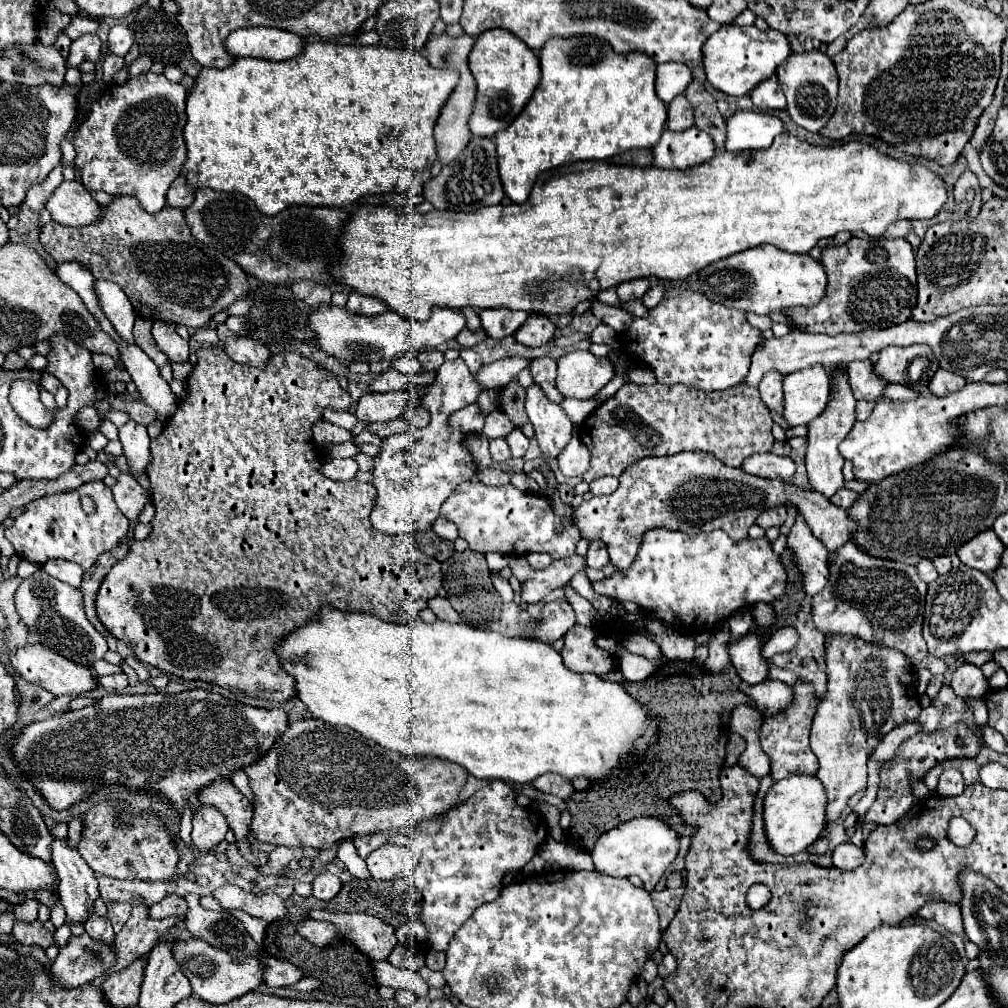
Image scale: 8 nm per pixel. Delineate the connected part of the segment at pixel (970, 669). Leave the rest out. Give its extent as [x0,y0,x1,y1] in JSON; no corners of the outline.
[949,664,989,698]

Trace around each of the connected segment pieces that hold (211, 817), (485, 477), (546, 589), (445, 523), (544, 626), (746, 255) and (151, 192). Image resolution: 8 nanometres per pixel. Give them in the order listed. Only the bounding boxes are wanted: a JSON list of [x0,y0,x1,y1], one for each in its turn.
[[193,806,229,854],[477,468,511,486],[509,554,585,604],[433,518,457,540],[537,602,575,644],[699,244,827,314],[73,72,187,214]]

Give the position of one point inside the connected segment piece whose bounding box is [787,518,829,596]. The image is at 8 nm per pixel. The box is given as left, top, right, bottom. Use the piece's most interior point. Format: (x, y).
(810, 555)

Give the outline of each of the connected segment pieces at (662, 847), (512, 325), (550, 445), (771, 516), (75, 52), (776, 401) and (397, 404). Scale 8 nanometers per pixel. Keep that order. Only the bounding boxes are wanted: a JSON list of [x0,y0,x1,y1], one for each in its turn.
[[591,816,679,893],[479,308,529,340],[525,384,573,458],[757,506,787,530],[67,34,101,66],[759,370,783,414],[355,390,411,422]]

